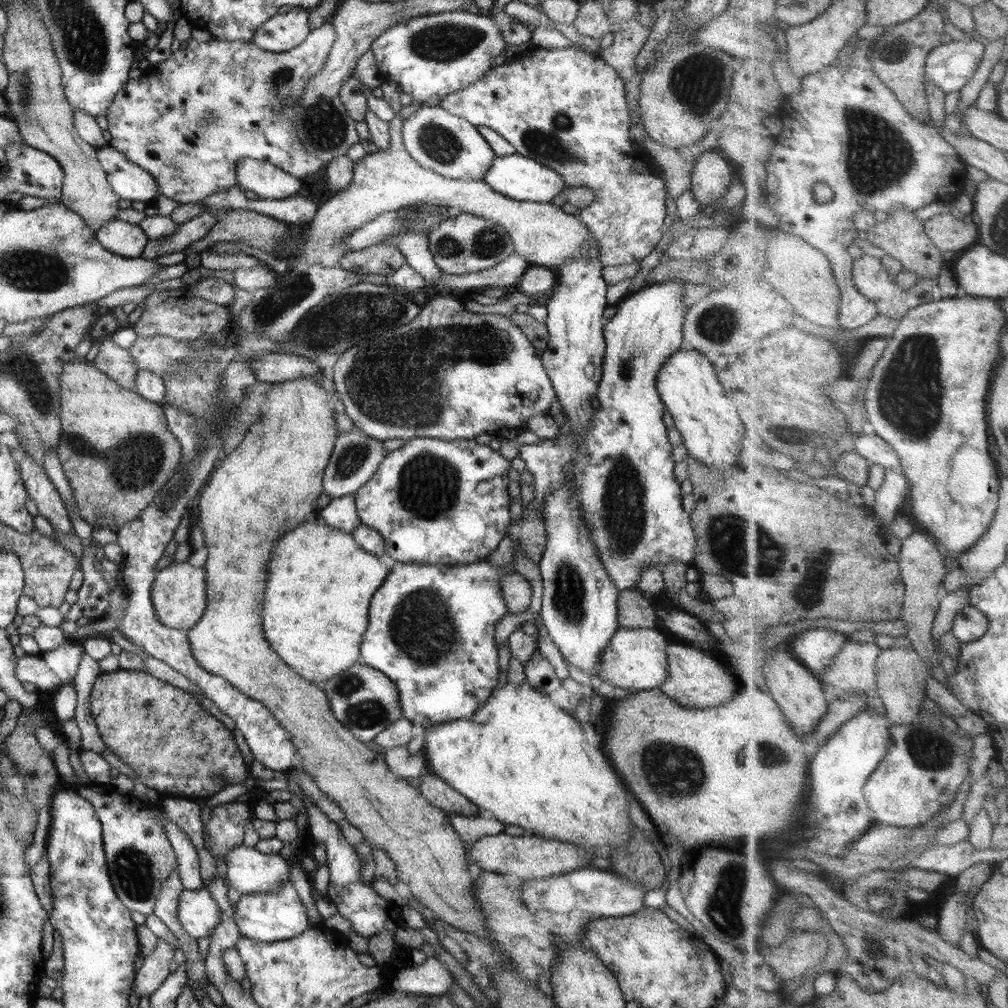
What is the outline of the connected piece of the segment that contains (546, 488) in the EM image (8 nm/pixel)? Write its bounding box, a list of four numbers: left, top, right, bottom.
[508,278,697,590]

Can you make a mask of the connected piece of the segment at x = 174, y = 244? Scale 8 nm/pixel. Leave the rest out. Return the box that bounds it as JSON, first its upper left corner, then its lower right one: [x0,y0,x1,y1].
[141,211,219,260]

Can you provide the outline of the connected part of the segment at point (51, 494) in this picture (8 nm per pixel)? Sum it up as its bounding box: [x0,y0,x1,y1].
[13,446,76,534]

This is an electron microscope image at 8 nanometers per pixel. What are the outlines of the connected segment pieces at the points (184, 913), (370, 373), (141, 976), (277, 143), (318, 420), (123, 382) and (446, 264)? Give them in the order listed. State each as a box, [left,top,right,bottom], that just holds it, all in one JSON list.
[[177,886,220,941],[332,293,556,441],[134,938,177,998],[105,21,337,204],[188,376,489,939],[93,336,139,390],[427,212,514,275]]

